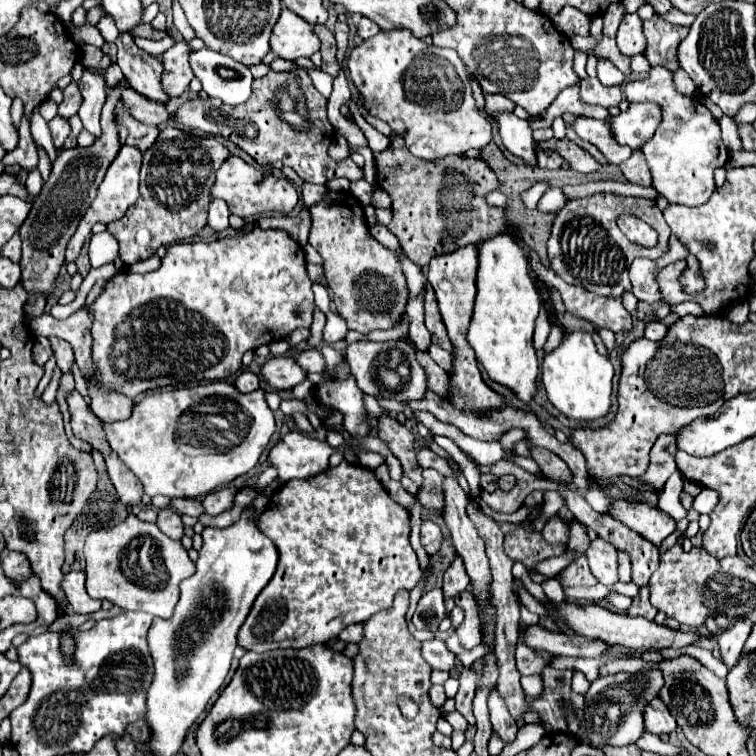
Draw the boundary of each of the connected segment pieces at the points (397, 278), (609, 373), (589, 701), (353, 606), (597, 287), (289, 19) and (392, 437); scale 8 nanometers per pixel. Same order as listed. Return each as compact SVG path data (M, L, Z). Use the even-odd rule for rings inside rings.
M328 190L324 202L314 204L310 212L310 244L324 258L324 274L330 284L332 300L348 328L360 334L394 328L404 316L410 294L398 254L368 234L364 210L358 200L354 206L350 192Z
M570 332L564 334L558 350L544 356L542 362L542 384L548 400L570 420L594 422L610 412L614 368L608 358L598 354L592 334Z
M640 670L636 674L630 672L616 672L608 676L600 676L590 684L590 690L584 694L584 730L588 732L588 740L592 748L602 750L602 746L628 746L634 744L646 730L644 730L644 708L650 704L652 698L660 696L664 686L662 672Z
M346 460L312 480L292 480L280 486L258 526L278 546L280 560L276 574L252 604L252 612L238 632L238 646L244 650L268 652L330 642L346 626L366 622L372 614L390 608L398 590L412 590L422 578L422 568L410 546L408 510L388 496L372 470Z
M592 194L586 198L578 198L568 202L554 218L552 236L548 240L548 260L550 268L568 284L582 286L600 296L614 296L620 298L626 290L630 290L628 268L636 256L658 258L668 250L668 236L670 228L662 216L662 210L656 206L654 200L632 198L632 196L618 196L618 194ZM620 214L634 214L648 222L660 234L658 246L644 248L632 244L622 230L616 226L616 218Z
M284 8L280 14L280 20L272 30L270 46L276 56L284 60L296 60L302 56L310 58L314 52L318 52L320 40L304 18Z
M380 416L378 436L388 444L390 452L402 462L404 474L410 480L414 480L414 484L420 488L422 486L422 468L416 462L414 434L406 426L402 426L398 420L394 420L390 416Z

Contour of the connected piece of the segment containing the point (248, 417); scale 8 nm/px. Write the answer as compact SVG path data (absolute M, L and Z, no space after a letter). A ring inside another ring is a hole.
M210 382L196 388L182 388L172 392L146 394L134 408L132 418L104 424L108 444L124 460L124 464L142 482L146 496L154 498L158 494L170 498L200 498L210 494L218 486L230 484L234 478L252 470L270 442L276 426L274 414L264 398L266 390L242 394L228 382Z

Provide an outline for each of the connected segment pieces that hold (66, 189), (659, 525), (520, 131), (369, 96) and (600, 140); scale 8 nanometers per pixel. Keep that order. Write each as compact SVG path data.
M124 80L112 88L108 88L104 112L106 116L102 118L102 136L88 148L68 148L58 154L58 158L52 162L52 172L50 178L44 182L42 192L34 200L36 204L32 206L32 212L28 214L26 222L20 228L22 236L22 284L28 294L40 292L46 298L54 292L54 282L58 278L58 272L65 263L65 251L72 232L76 232L76 226L80 222L80 216L84 216L86 208L92 204L96 190L100 186L100 180L104 178L108 166L120 152L120 138L118 138L118 128L116 128L116 104L120 100L120 92L124 88Z
M620 504L620 508L610 508L610 516L624 522L654 546L660 546L660 542L676 530L676 520L672 516L648 504Z
M500 112L494 118L498 122L498 132L500 132L504 146L514 156L518 156L534 166L536 164L536 144L532 138L530 124L526 120L520 120L512 112Z
M392 30L378 32L376 36L362 40L356 48L352 48L346 66L350 80L364 98L364 108L372 116L388 122L394 132L400 132L414 156L436 160L448 154L466 154L470 148L482 148L492 140L492 124L476 108L466 66L456 52L426 44L420 38L414 38L408 30Z
M576 116L572 122L572 130L580 140L586 140L594 144L610 164L620 164L627 160L632 149L628 146L620 145L614 140L612 130L610 130L610 120L596 120L588 116Z

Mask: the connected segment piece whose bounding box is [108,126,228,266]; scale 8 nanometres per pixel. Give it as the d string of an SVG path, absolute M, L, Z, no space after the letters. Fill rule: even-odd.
M174 126L160 130L156 144L144 152L140 198L128 208L124 218L108 224L108 232L120 244L120 260L124 266L150 258L160 246L192 238L206 226L210 188L226 158L228 148L214 136L192 136Z

